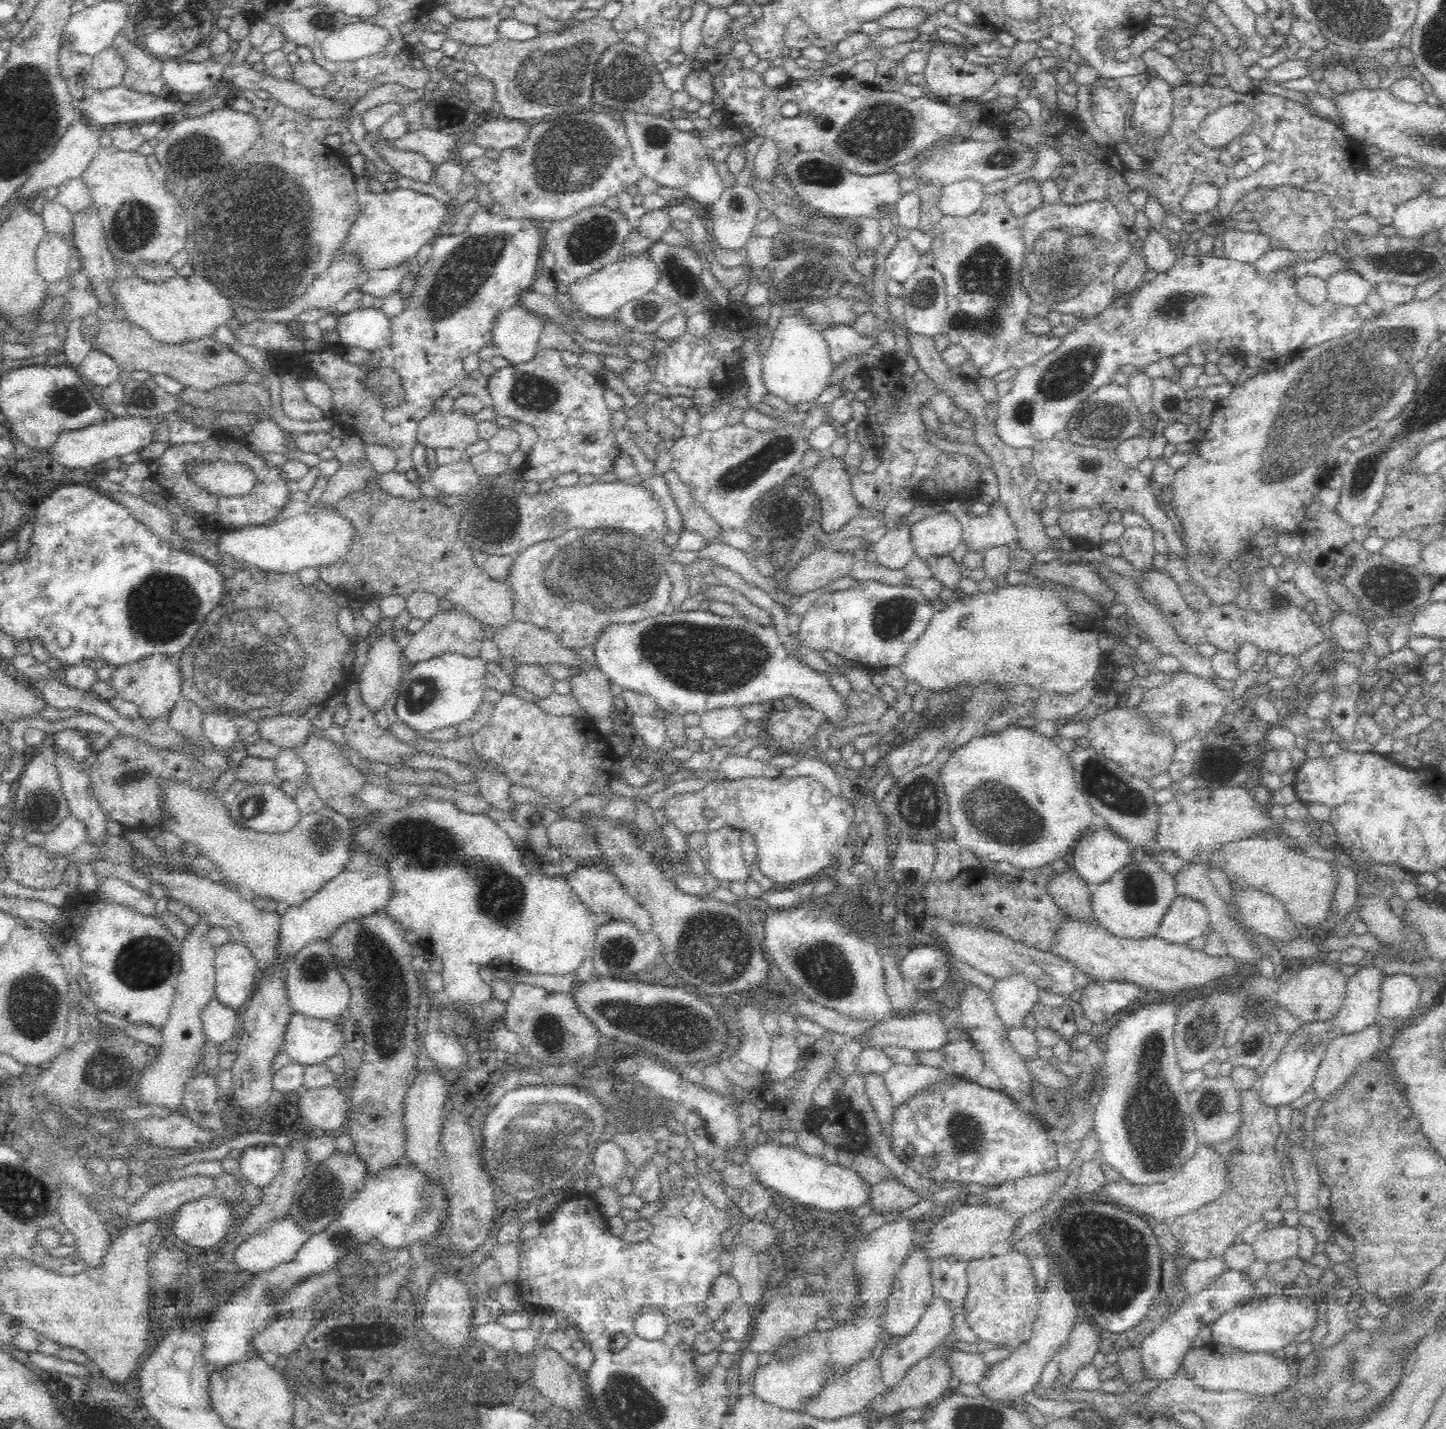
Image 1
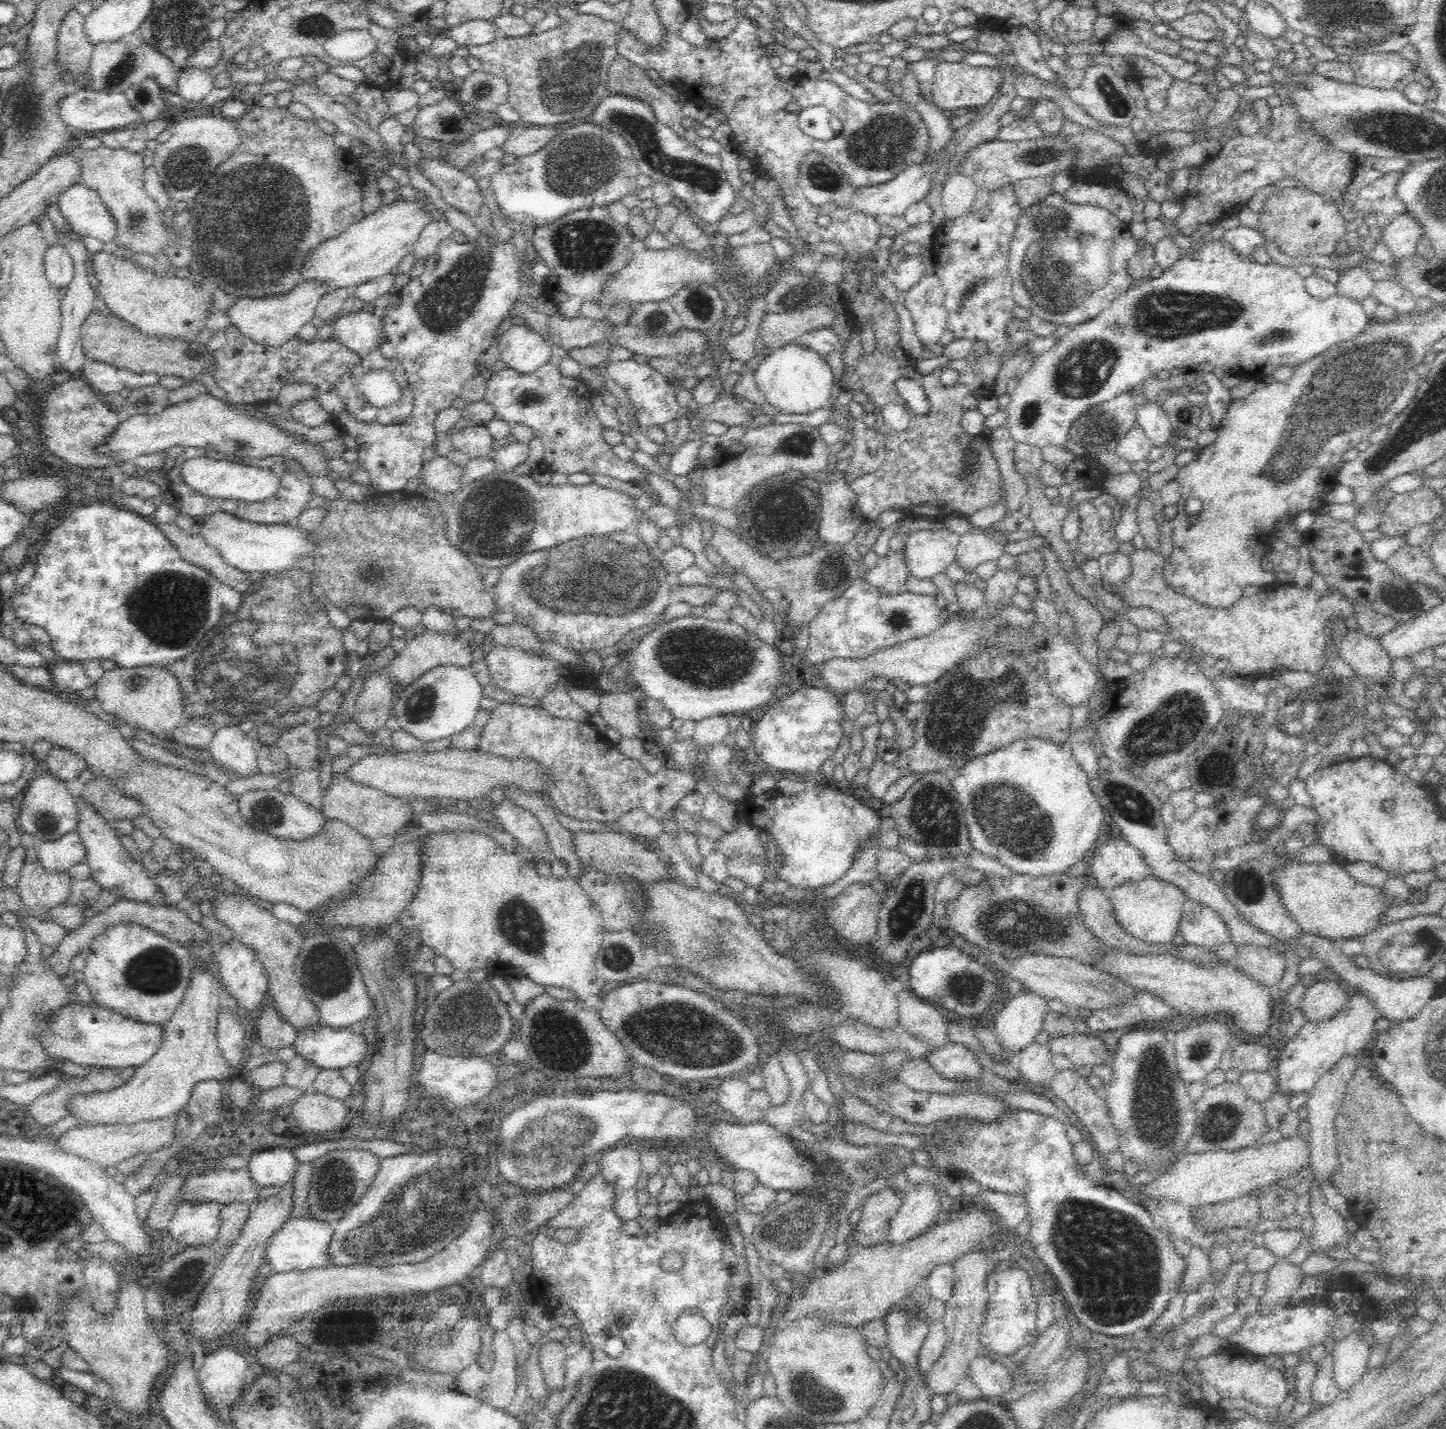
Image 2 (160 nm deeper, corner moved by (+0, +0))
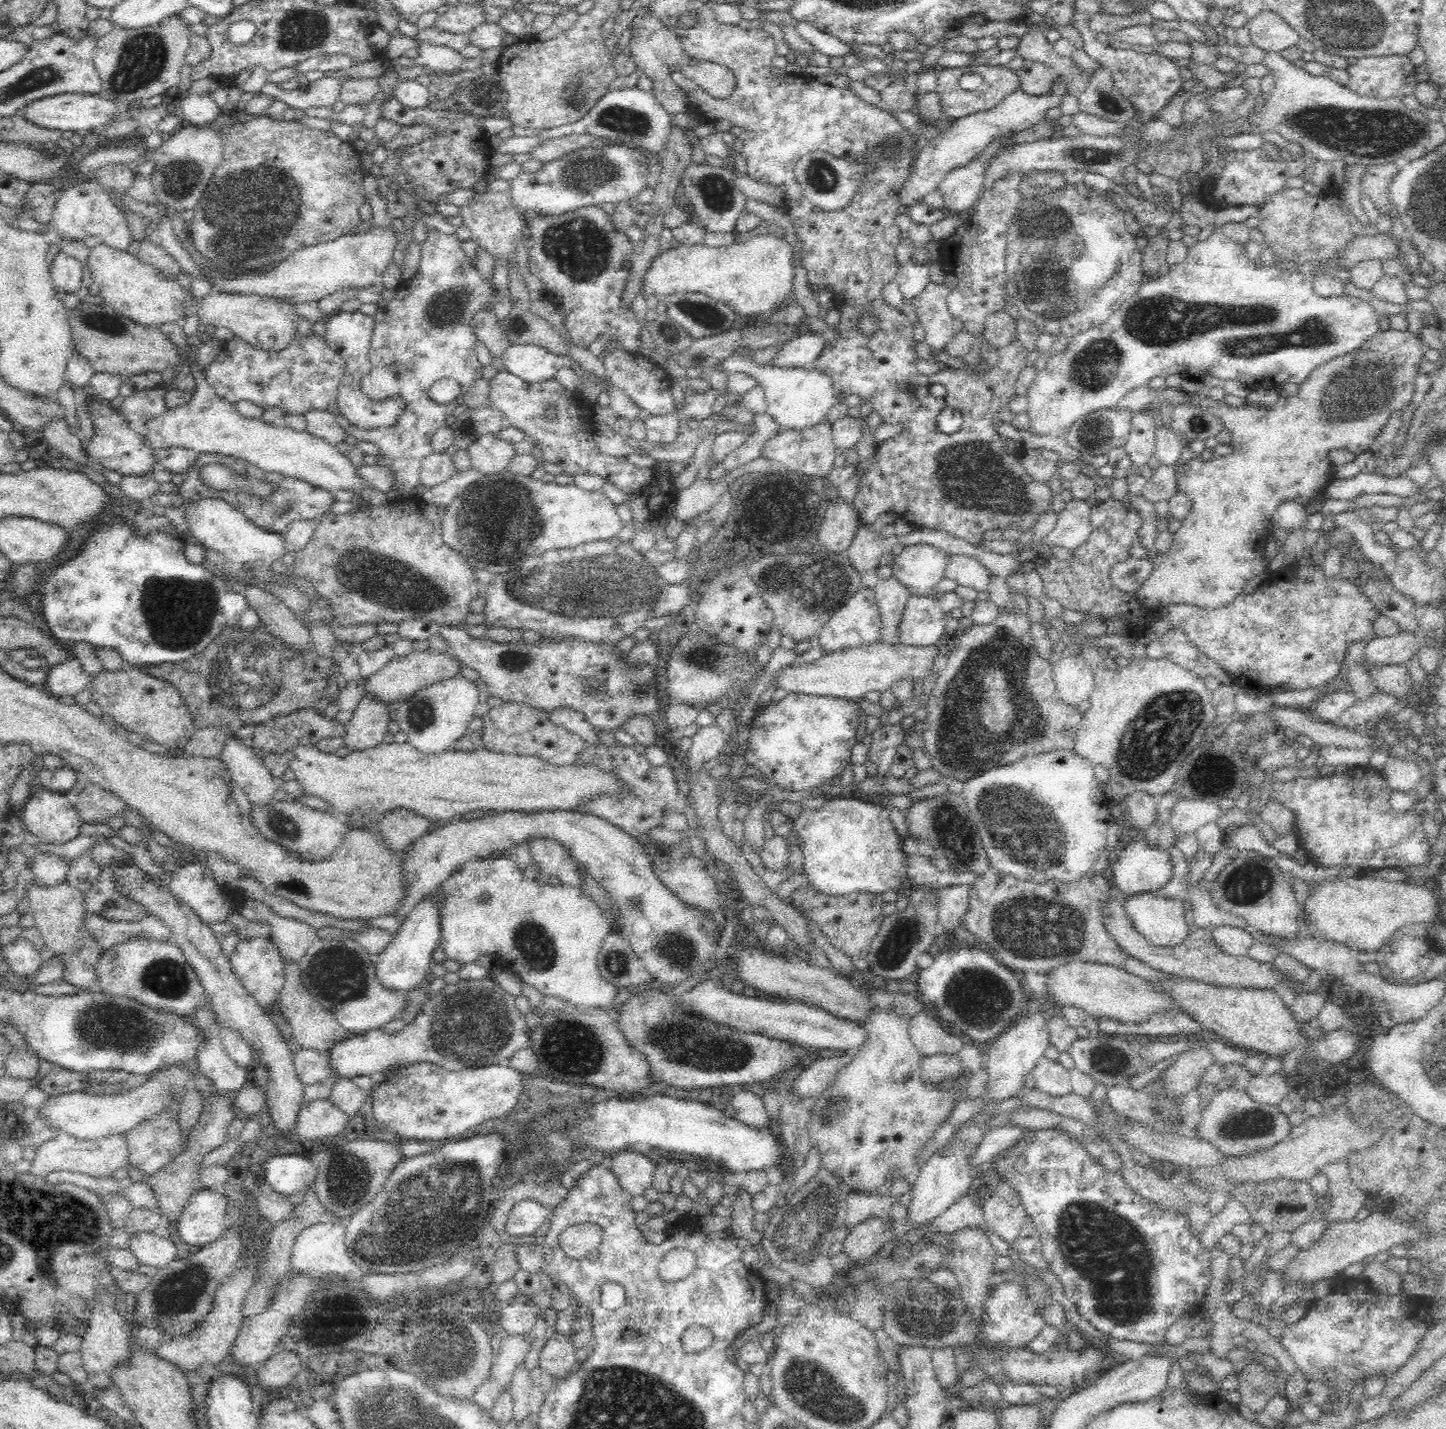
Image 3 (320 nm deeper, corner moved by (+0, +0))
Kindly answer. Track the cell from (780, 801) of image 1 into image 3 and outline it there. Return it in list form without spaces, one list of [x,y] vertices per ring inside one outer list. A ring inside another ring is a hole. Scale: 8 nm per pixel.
[[[854,795],[827,798],[820,808],[806,806],[798,818],[789,820],[792,835],[798,836],[802,852],[802,870],[806,882],[818,892],[832,896],[842,896],[851,892],[870,891],[881,895],[888,890],[904,888],[908,882],[905,878],[903,864],[906,854],[901,850],[902,838],[898,836],[889,819],[889,811],[880,805],[867,803]]]

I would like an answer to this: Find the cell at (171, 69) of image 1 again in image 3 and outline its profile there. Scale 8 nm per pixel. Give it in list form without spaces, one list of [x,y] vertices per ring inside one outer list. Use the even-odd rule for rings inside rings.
[[[186,94],[179,97],[174,109],[182,119],[193,125],[210,125],[220,120],[221,109],[216,105],[212,95]]]

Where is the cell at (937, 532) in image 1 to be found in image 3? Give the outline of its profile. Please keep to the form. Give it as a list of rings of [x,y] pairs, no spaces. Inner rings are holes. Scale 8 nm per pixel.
[[[930,544],[899,547],[893,562],[893,575],[911,595],[931,592],[943,579],[950,555]]]

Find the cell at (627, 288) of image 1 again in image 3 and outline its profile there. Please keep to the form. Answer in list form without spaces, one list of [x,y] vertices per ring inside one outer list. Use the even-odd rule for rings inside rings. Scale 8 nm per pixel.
[[[781,233],[774,235],[759,235],[740,244],[711,248],[704,244],[690,246],[680,244],[676,248],[670,248],[666,252],[659,252],[652,258],[648,270],[642,276],[640,294],[647,299],[648,296],[657,296],[660,299],[675,293],[701,293],[718,302],[724,302],[735,312],[740,320],[746,323],[753,321],[761,314],[768,314],[778,306],[786,306],[794,296],[793,277],[793,250],[782,238]]]

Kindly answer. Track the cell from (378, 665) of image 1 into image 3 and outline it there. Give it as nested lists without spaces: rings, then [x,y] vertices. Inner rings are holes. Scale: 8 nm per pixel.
[[[365,693],[360,698],[354,715],[347,720],[344,738],[346,747],[358,751],[384,743],[385,735],[389,732],[388,724],[392,719],[387,704]]]

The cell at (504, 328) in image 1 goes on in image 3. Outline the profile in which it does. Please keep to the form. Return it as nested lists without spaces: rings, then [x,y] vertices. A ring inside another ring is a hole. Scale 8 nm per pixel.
[[[510,343],[501,355],[502,369],[524,381],[554,378],[560,368],[569,367],[568,356],[556,356],[536,343]]]

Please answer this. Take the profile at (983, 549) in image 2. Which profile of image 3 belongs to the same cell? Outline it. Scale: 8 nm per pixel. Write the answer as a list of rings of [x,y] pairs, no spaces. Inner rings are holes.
[[[953,554],[948,558],[944,576],[956,581],[960,586],[986,591],[990,572],[976,557]]]

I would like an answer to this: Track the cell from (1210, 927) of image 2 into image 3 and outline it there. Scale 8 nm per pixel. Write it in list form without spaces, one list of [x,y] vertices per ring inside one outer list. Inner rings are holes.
[[[1208,925],[1207,928],[1216,946],[1233,957],[1247,955],[1254,944],[1252,935],[1244,929],[1222,925]]]

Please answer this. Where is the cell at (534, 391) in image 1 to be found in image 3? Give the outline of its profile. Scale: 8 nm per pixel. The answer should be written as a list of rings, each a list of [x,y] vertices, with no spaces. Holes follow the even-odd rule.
[[[500,369],[489,381],[489,405],[501,412],[503,428],[518,428],[526,438],[538,441],[544,460],[558,464],[565,474],[572,477],[594,474],[628,493],[650,486],[656,478],[655,466],[640,468],[632,464],[627,456],[615,457],[600,452],[594,438],[595,404],[586,399],[581,390],[571,392],[565,389],[556,378],[524,381]],[[552,408],[555,417],[550,419],[548,412]]]

